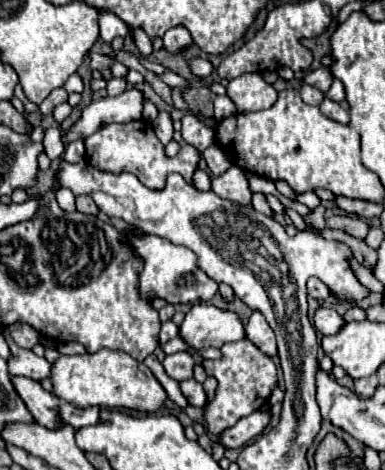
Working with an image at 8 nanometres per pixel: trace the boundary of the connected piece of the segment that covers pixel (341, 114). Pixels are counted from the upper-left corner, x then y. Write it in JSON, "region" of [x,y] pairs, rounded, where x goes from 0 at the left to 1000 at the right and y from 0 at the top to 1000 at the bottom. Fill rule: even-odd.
{"region":[[[842,211],[836,223],[831,223],[831,236],[836,236],[847,249],[857,249],[857,253],[868,253],[868,257],[878,257],[878,262],[894,262],[894,266],[909,262],[904,236],[899,236],[883,219],[873,219],[873,215]]]}

